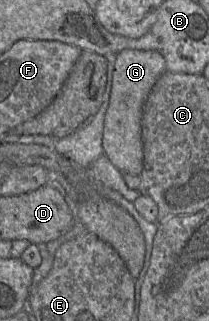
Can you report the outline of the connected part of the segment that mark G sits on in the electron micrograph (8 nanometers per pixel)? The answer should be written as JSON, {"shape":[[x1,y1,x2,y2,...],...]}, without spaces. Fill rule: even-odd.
{"shape":[[124,49,116,56,102,147,104,154,122,173,140,175,143,170,142,111,152,87,166,70,164,57,155,50]]}

